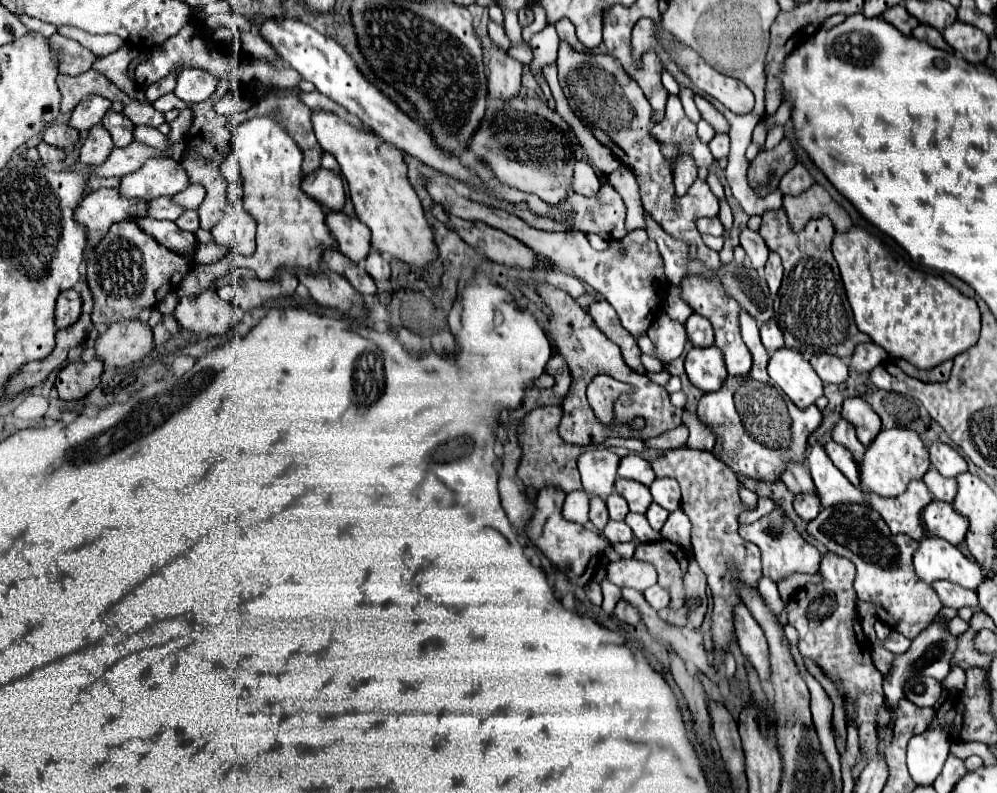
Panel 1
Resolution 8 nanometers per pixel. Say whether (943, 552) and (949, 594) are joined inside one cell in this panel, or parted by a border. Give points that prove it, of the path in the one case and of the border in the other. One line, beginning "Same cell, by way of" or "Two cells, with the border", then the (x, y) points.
Two cells, with the border (933, 588), (933, 586), (935, 586), (937, 582), (950, 581), (950, 583), (960, 585), (961, 588), (977, 592)

